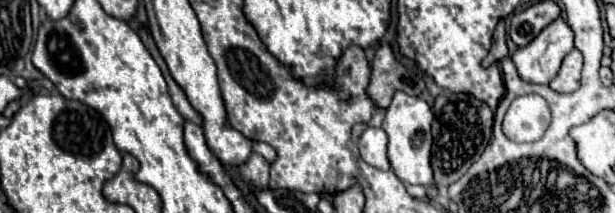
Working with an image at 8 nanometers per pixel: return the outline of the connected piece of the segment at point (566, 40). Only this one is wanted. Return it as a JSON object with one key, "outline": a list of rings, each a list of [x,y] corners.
{"outline":[[[559,17],[547,25],[525,49],[517,49],[511,59],[519,75],[529,83],[549,83],[565,55],[575,47],[573,29],[569,23]]]}

